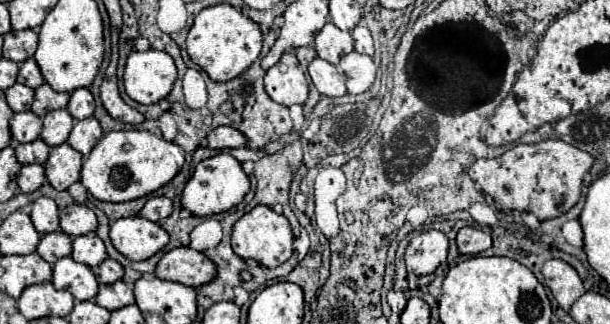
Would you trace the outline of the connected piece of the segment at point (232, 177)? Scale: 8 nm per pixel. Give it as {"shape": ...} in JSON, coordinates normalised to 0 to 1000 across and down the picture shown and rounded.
{"shape":[[[356,475],[323,506],[316,543],[307,556],[300,580],[297,636],[310,648],[316,667],[349,667],[389,636],[405,599],[405,586],[408,586],[408,549],[395,525],[395,506],[375,475]]]}

